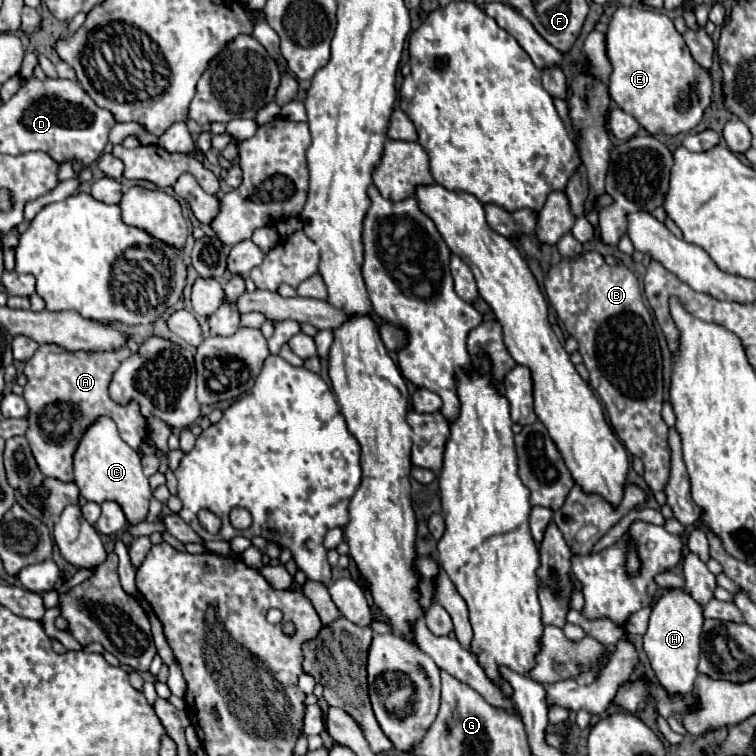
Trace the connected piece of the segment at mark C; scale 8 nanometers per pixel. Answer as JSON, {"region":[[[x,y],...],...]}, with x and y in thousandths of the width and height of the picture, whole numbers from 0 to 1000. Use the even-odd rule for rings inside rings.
{"region":[[[130,554],[130,560],[124,560],[108,578],[103,597],[98,599],[98,639],[103,642],[106,655],[116,663],[130,668],[138,663],[153,663],[161,671],[169,694],[180,694],[196,681],[201,657],[196,631],[188,626],[183,599],[159,581],[148,554]]]}

